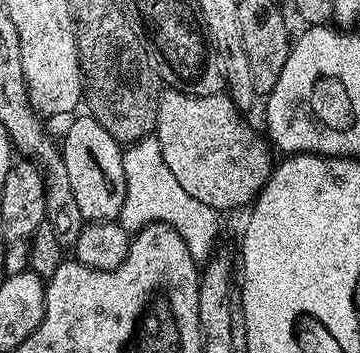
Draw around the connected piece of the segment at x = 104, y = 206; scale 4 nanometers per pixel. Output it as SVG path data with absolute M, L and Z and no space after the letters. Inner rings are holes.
M81 114L65 132L65 141L60 141L61 157L67 166L67 178L75 193L79 214L86 222L98 220L116 221L123 210L125 201L125 175L123 174L122 145L117 143L94 116Z

